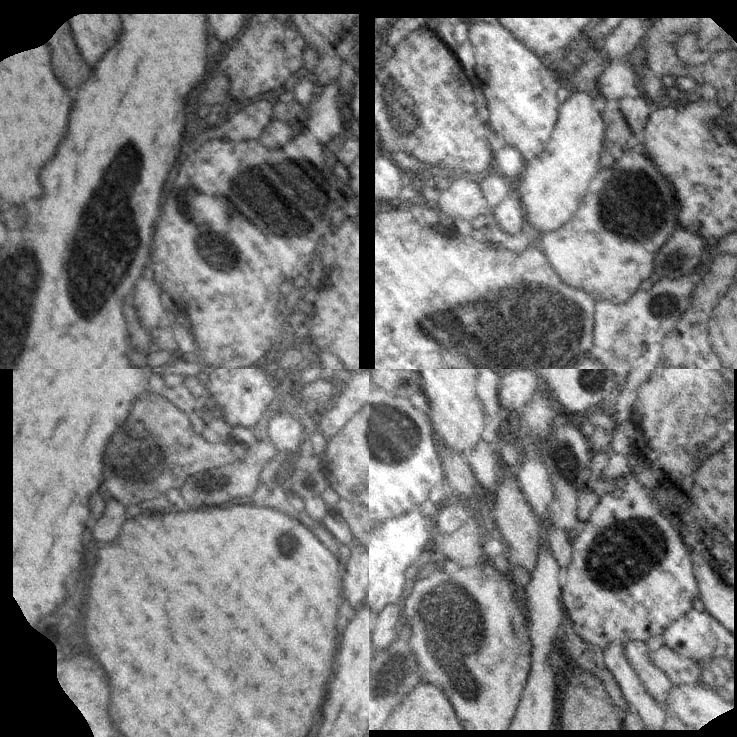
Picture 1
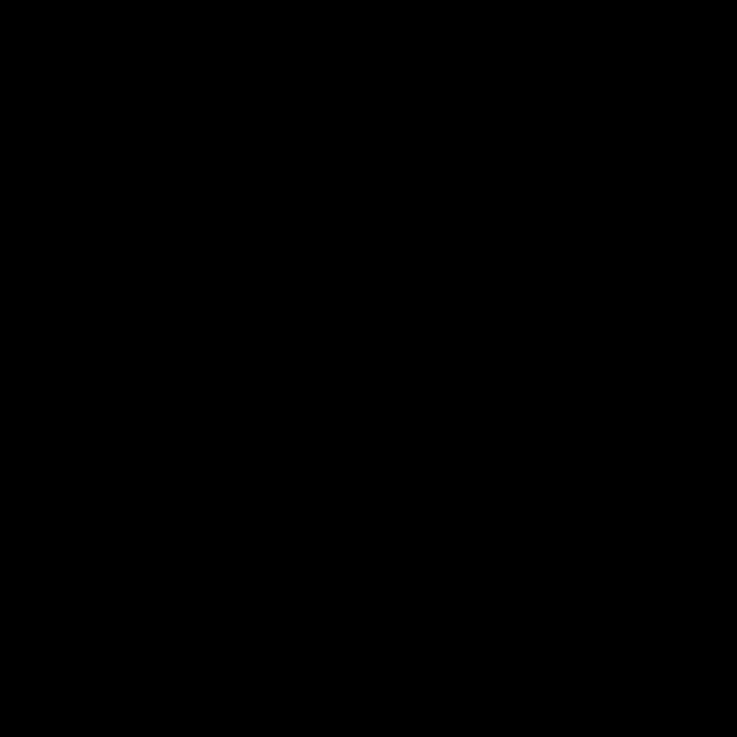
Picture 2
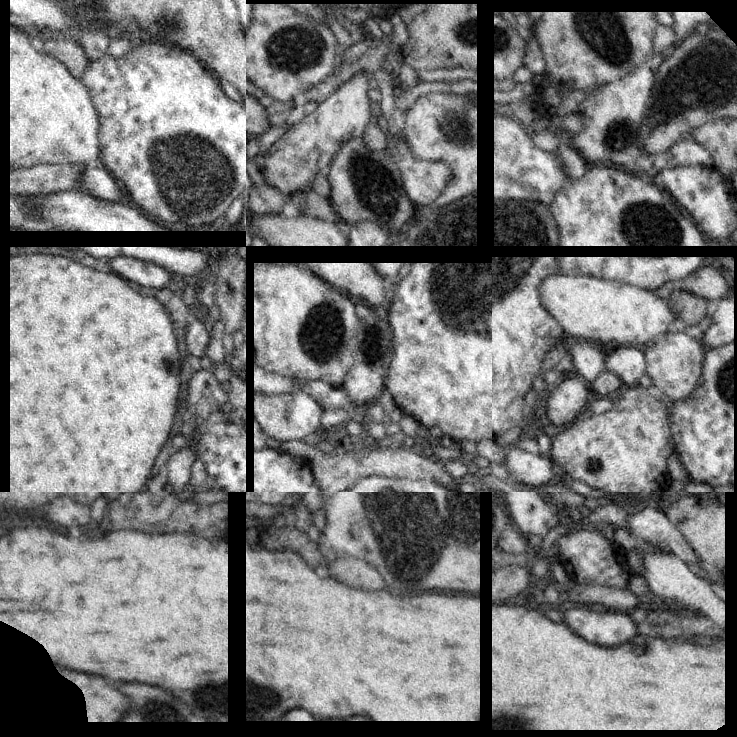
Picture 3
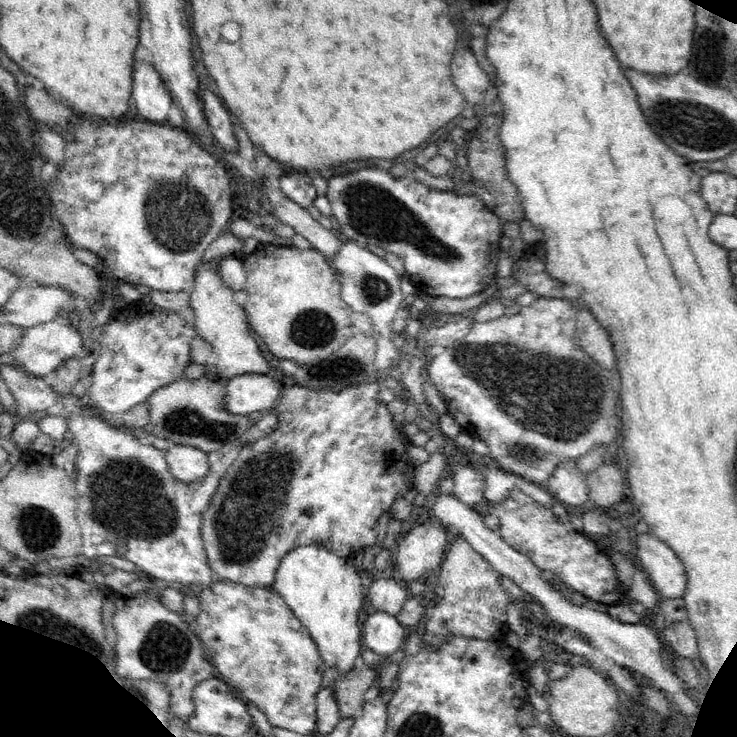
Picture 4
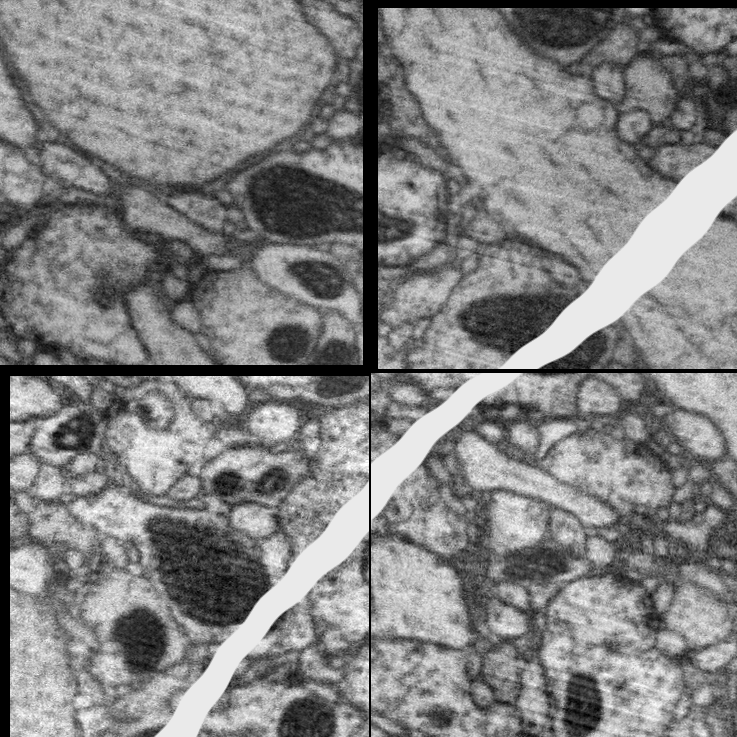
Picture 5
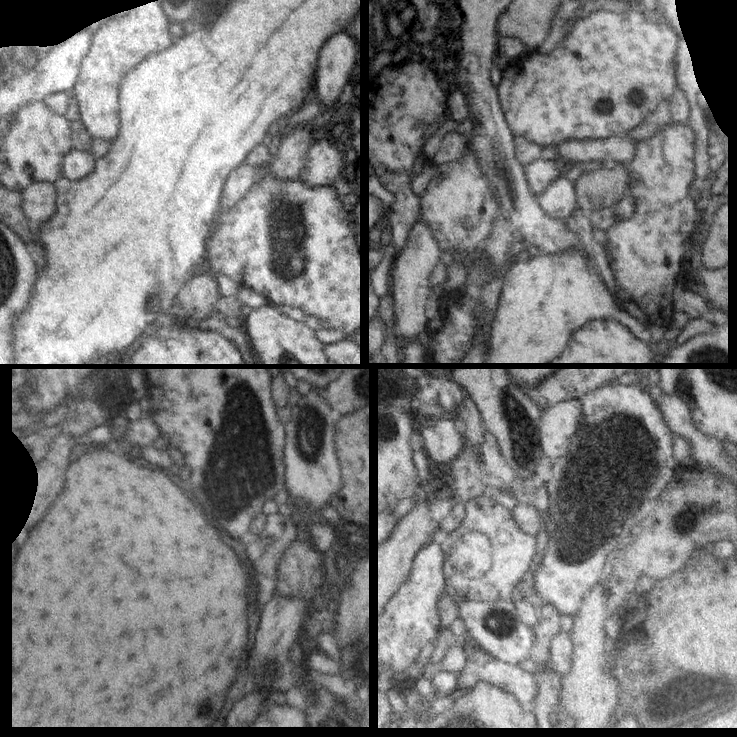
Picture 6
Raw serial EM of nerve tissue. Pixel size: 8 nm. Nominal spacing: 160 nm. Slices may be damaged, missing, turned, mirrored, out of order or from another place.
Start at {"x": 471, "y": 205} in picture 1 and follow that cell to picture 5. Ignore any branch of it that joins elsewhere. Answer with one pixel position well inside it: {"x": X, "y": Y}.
{"x": 513, "y": 522}

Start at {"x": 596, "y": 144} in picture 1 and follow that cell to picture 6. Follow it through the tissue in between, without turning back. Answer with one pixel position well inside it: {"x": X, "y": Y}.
{"x": 546, "y": 297}

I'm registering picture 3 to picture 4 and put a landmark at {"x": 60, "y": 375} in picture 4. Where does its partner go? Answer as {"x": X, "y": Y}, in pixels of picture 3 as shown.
{"x": 312, "y": 73}

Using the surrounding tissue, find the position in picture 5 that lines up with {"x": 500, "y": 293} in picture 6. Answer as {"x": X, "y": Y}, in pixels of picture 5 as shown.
{"x": 420, "y": 538}

